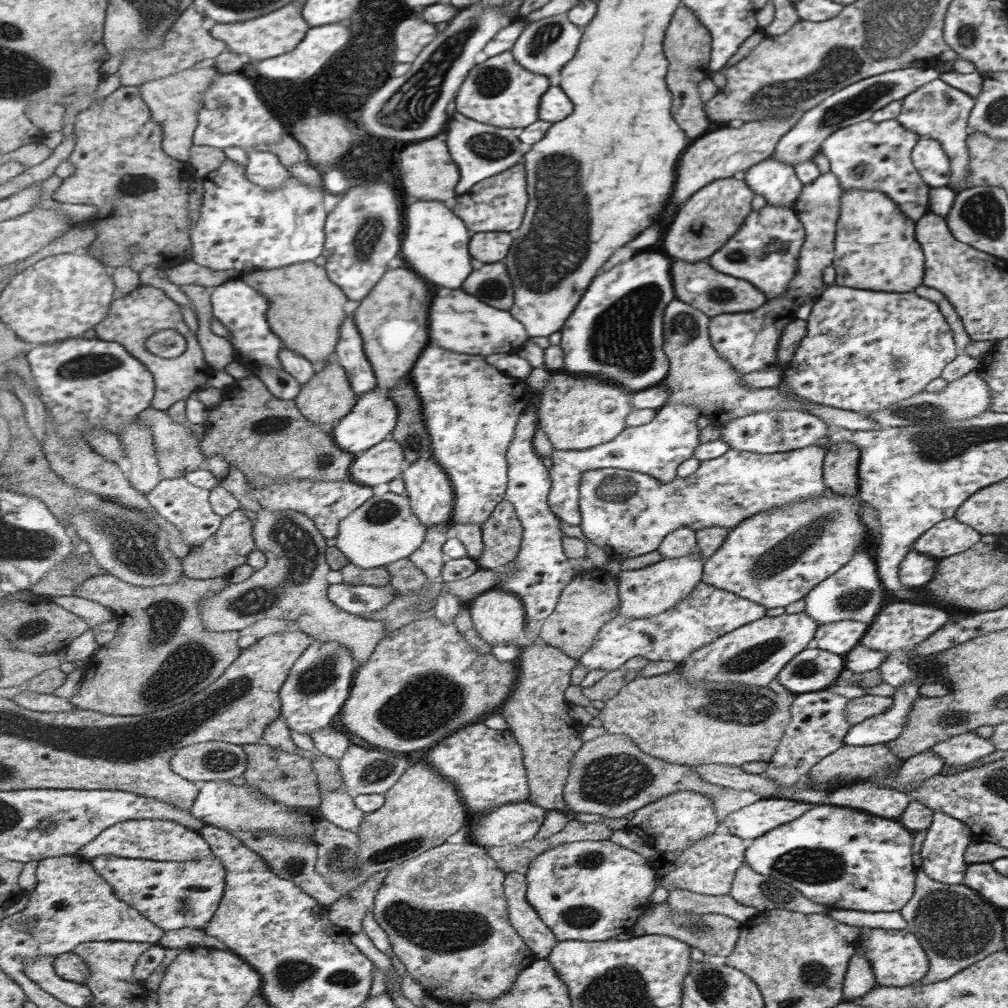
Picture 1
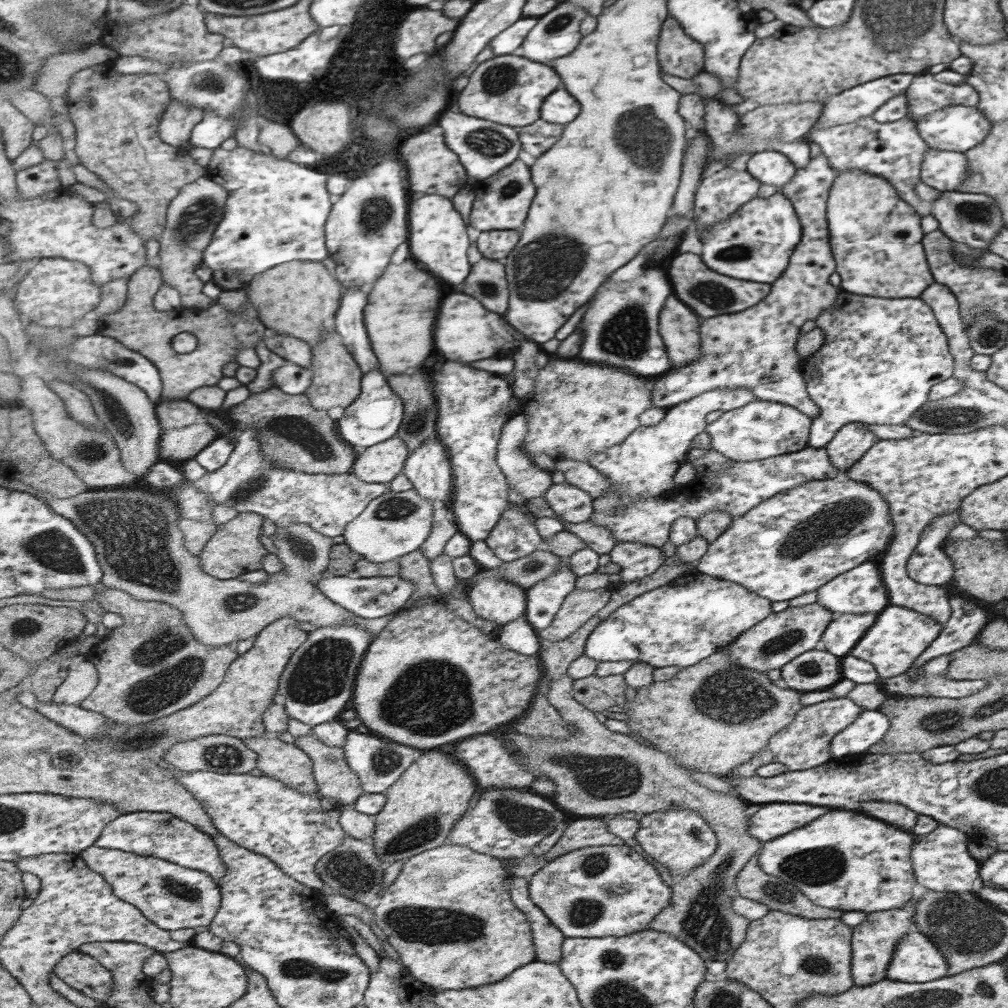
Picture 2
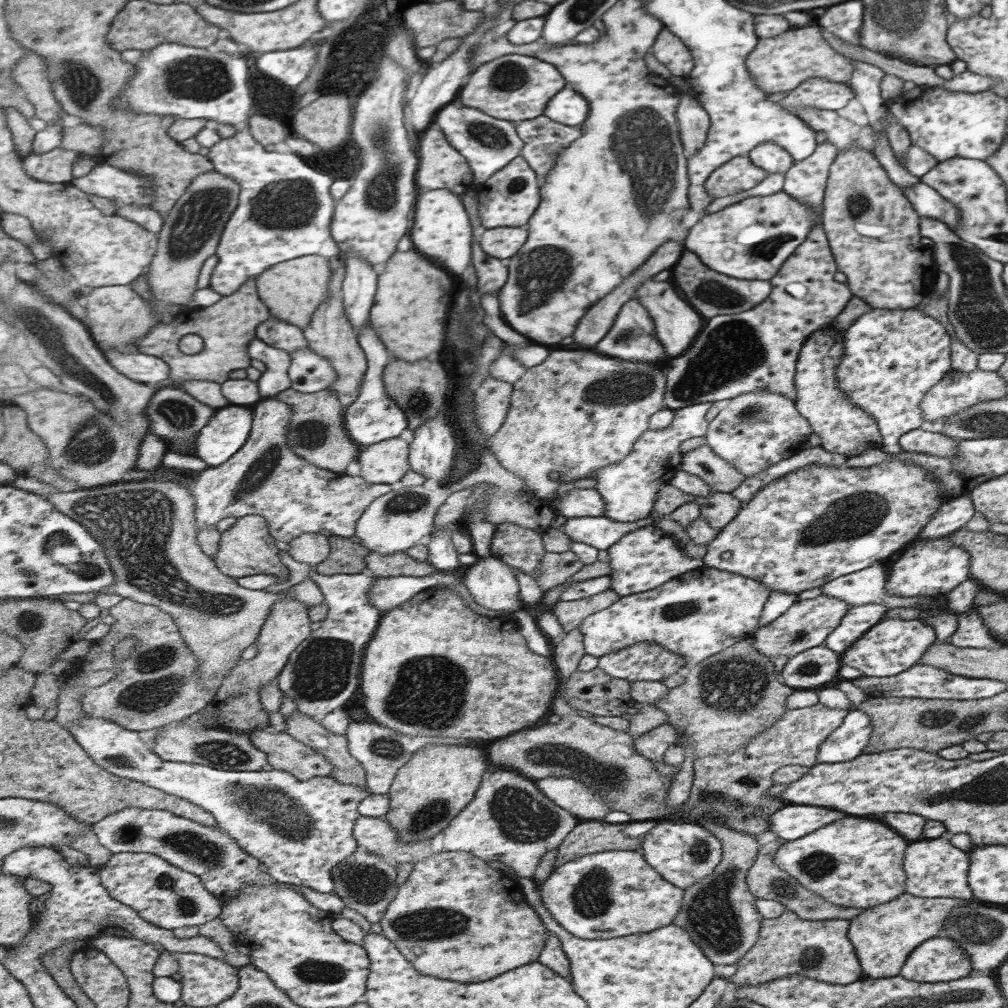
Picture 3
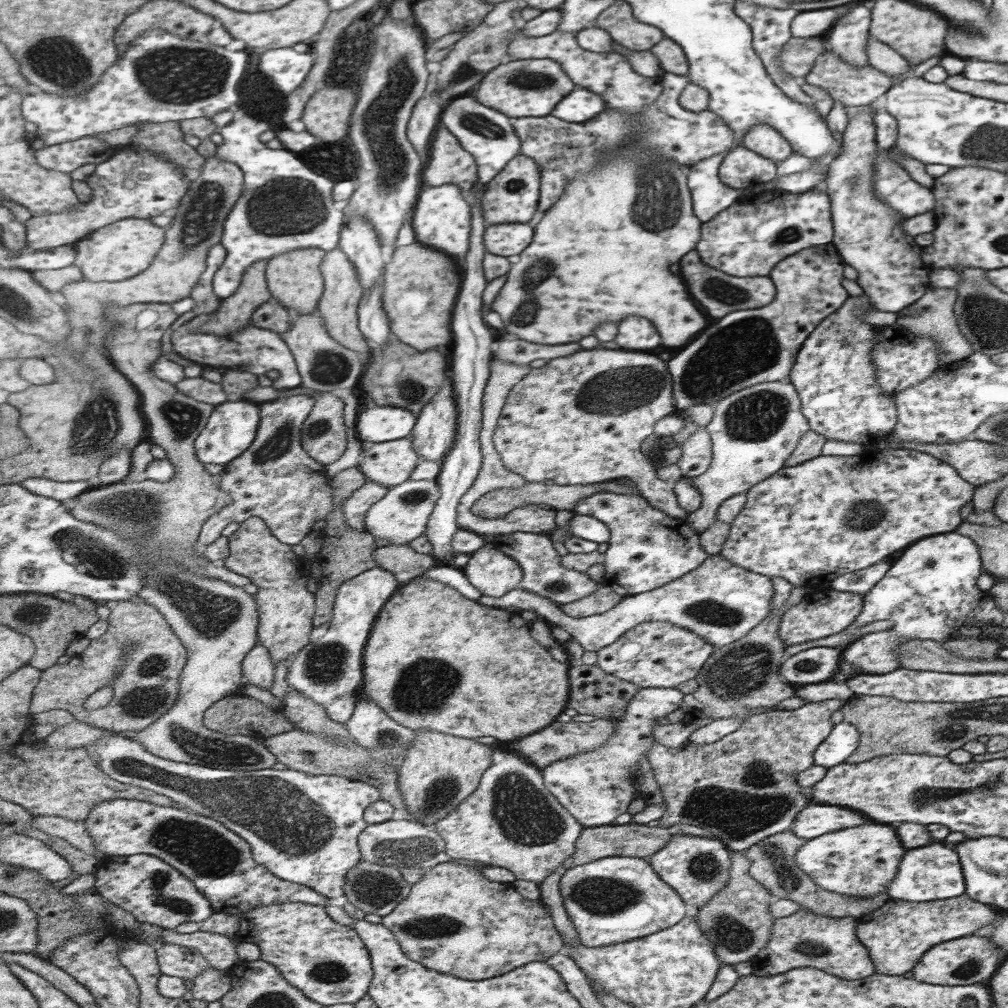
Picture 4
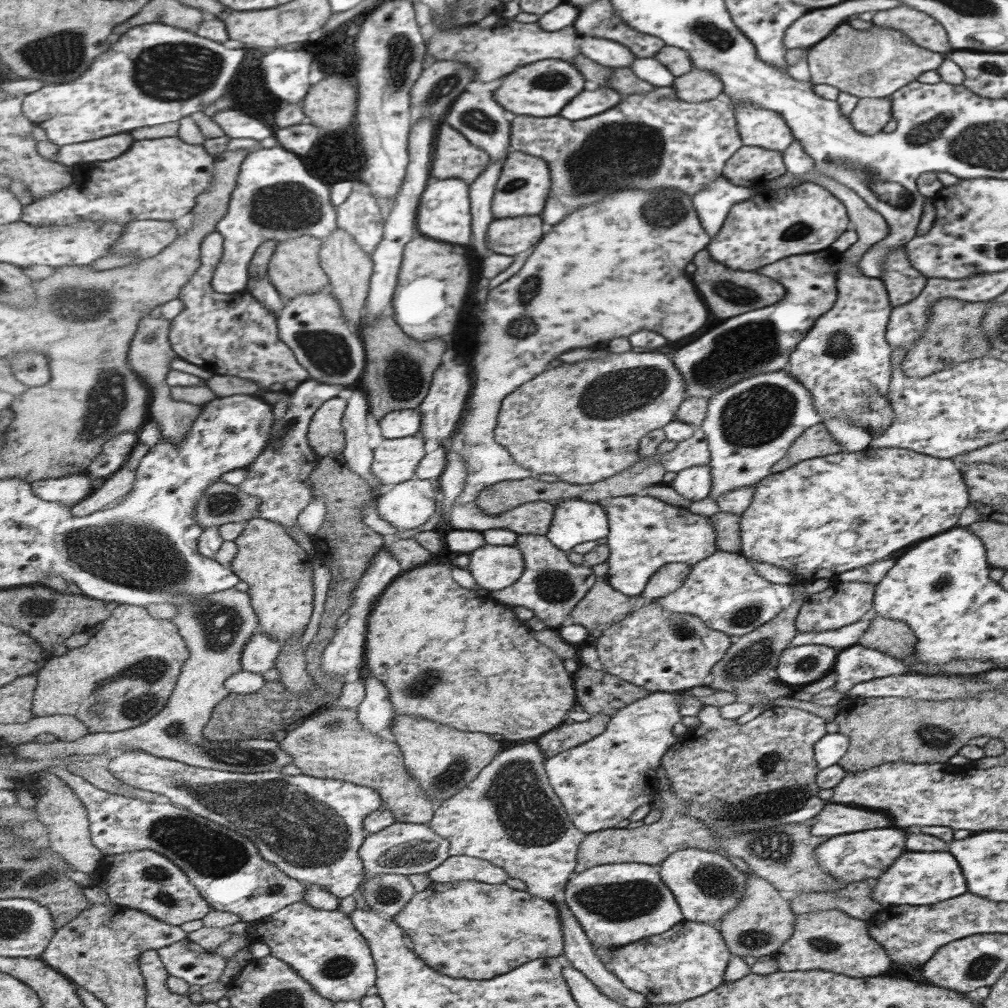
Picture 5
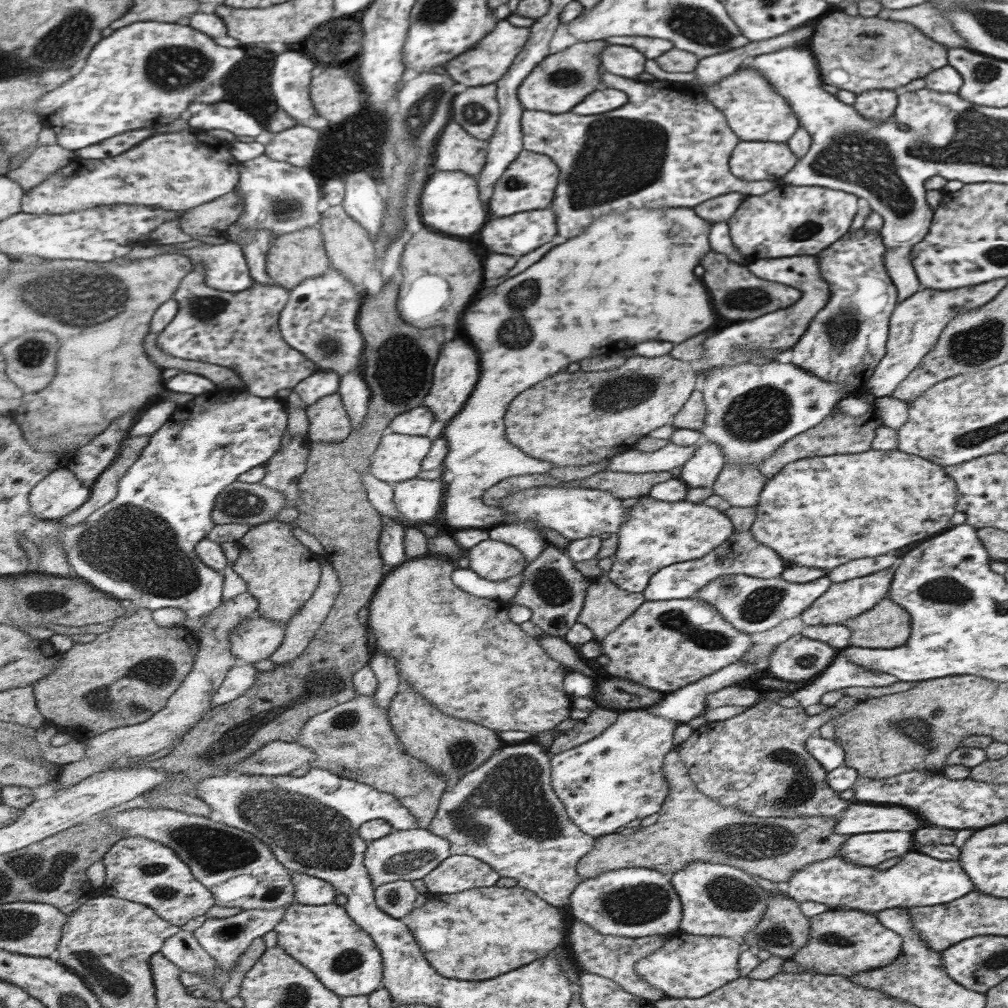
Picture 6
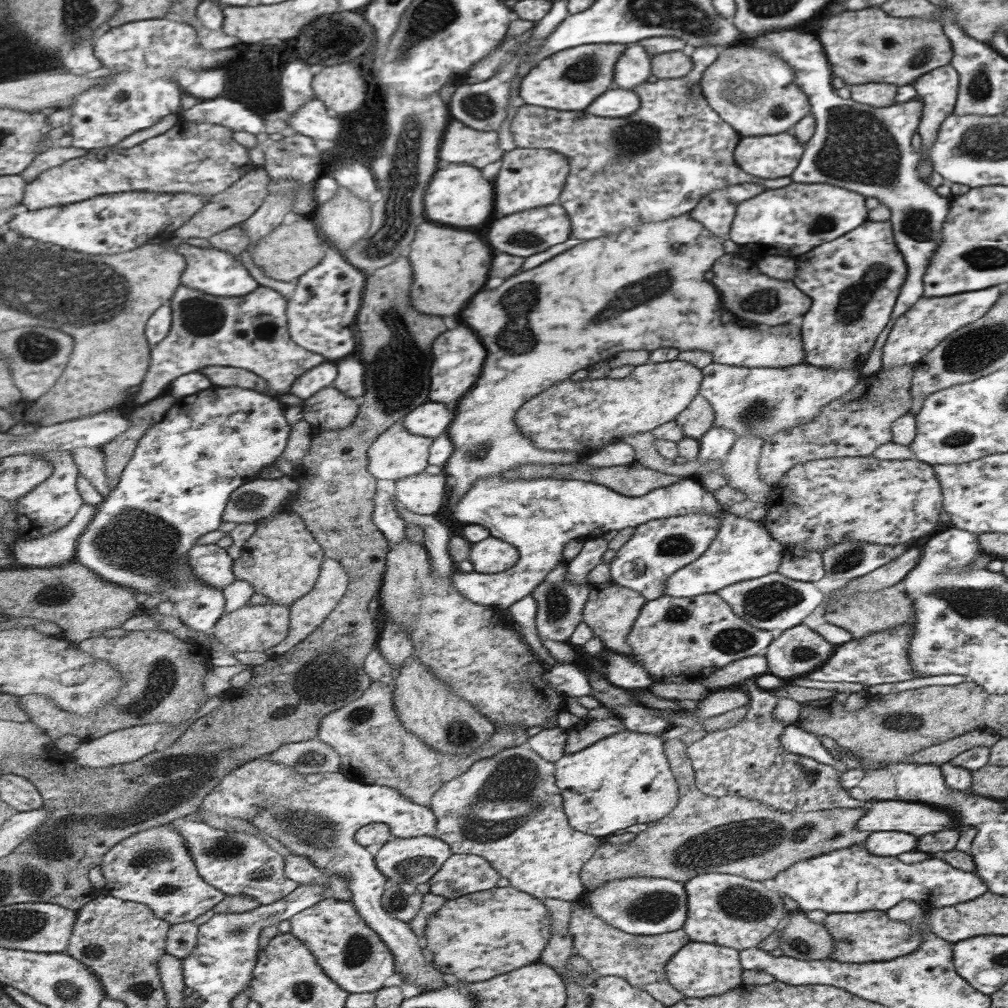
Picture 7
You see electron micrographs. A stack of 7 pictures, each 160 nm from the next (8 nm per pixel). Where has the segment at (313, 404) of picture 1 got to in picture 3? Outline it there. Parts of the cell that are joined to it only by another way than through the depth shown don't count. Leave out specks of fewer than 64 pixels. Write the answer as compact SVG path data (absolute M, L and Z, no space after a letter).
M337 255L337 258L331 258L331 266L333 266L330 286L331 297L317 309L311 325L304 330L304 334L311 350L317 356L325 356L337 372L337 380L327 390L335 396L341 394L355 397L368 370L368 356L365 354L364 348L361 347L353 323L347 316L345 301L342 296L342 288L346 279L346 261L341 255Z

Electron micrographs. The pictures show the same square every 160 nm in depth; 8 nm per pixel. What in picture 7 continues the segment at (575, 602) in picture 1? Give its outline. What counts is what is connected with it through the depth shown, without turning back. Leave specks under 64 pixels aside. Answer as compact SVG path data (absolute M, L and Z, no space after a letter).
M611 582L593 583L590 586L590 599L584 611L584 621L594 630L595 635L603 639L607 649L630 655L633 647L628 643L628 636L646 604L647 600L643 595L633 589Z

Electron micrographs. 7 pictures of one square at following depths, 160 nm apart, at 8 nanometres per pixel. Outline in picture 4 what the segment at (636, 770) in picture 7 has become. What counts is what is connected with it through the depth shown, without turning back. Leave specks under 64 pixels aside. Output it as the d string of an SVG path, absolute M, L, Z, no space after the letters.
M639 688L629 703L627 714L613 720L616 733L607 745L591 753L581 753L552 762L544 771L544 783L584 828L614 825L633 802L634 766L652 748L651 728L657 718L677 710L683 693L676 688Z

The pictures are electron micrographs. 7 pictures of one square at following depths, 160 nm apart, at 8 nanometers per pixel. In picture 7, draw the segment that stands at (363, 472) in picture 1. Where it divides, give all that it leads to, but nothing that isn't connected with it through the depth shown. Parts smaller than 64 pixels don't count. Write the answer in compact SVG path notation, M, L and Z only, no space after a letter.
M402 421L397 422L381 434L368 450L368 471L380 483L384 483L386 480L398 481L405 477L424 473L425 468L430 465L430 450L433 443L434 438L413 434Z

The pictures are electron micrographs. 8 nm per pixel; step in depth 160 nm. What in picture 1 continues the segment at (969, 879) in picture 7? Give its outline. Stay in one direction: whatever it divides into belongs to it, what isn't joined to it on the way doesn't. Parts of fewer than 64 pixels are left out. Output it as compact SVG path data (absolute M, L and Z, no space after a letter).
M943 811L932 812L932 823L925 829L925 838L921 844L921 871L935 882L947 885L961 885L967 864L963 861L965 848L972 844L971 831L963 822L945 815Z

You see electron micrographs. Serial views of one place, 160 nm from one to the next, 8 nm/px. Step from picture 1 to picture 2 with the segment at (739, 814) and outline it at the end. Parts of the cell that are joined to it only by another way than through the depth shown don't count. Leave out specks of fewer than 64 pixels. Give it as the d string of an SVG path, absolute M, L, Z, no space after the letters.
M771 802L759 806L759 810L748 818L748 834L761 844L801 829L827 813L825 806Z

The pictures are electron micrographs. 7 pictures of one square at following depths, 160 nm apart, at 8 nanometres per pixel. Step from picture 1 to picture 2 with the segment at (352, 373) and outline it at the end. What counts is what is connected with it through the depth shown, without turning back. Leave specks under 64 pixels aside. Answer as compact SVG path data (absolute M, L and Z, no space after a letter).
M365 286L345 288L335 320L335 328L359 364L362 376L380 366L365 326L365 307L368 305L369 295L369 289Z

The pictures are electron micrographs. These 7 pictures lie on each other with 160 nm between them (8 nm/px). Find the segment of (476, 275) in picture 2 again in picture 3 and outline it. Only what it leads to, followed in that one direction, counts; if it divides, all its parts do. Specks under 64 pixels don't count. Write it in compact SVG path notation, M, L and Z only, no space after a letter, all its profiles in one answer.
M471 242L471 255L473 256L473 264L477 268L477 274L479 274L479 292L481 296L483 294L497 294L507 278L509 278L509 268L493 258L493 256L487 256L487 252L483 252L483 248L479 246L479 242Z

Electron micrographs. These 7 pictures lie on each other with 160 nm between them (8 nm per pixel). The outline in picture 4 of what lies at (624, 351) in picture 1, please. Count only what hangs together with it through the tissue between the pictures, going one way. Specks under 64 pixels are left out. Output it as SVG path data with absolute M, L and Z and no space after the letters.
M631 316L621 324L617 344L621 346L621 350L649 353L663 344L663 340L645 318Z

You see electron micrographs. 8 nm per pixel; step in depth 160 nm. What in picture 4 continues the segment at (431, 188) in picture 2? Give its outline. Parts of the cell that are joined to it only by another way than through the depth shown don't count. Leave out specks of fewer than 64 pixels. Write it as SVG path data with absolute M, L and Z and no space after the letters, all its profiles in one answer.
M440 122L433 140L430 161L425 167L425 182L431 186L457 184L463 190L479 183L477 159L461 144L461 141Z

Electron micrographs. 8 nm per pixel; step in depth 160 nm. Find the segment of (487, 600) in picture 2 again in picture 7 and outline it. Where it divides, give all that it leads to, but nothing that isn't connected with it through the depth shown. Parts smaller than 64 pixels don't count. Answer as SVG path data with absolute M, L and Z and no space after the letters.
M486 538L472 546L471 562L475 571L482 574L497 574L512 569L520 560L520 550L501 538Z

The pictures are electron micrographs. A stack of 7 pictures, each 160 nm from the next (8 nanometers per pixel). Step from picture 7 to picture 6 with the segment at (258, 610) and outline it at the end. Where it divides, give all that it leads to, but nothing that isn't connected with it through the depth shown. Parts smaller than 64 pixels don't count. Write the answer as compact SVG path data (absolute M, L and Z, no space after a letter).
M257 611L248 621L241 620L232 632L232 652L247 663L255 664L269 659L285 637L286 624L263 618Z

